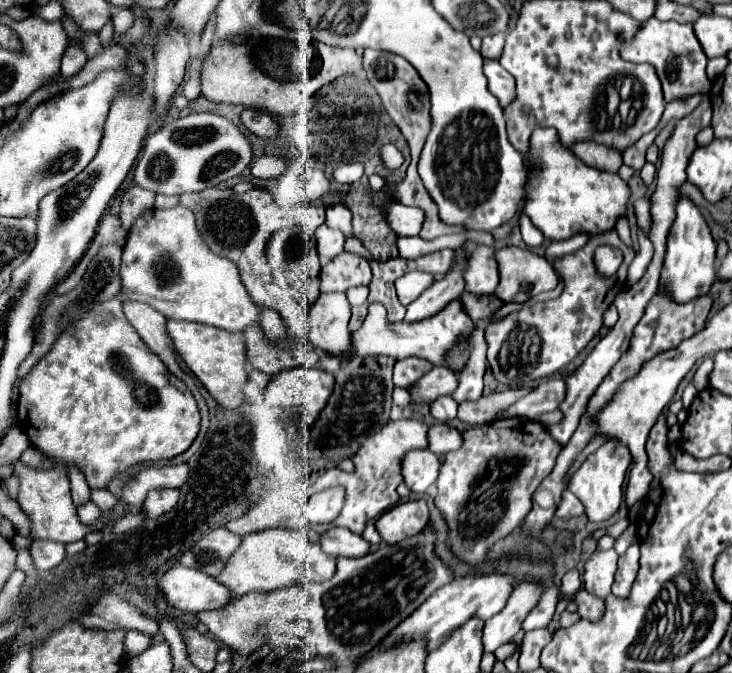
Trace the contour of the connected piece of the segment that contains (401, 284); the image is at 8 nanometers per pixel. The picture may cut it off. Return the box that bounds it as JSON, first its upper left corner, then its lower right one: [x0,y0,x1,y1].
[396,272,436,306]

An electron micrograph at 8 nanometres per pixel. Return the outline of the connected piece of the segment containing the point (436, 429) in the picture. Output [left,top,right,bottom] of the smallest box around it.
[428,424,462,454]

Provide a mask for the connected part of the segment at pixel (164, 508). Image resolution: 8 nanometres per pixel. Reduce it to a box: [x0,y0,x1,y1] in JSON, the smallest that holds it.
[142,488,178,518]

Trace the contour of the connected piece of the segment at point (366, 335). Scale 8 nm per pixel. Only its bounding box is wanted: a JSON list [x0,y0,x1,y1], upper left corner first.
[348,300,474,366]

